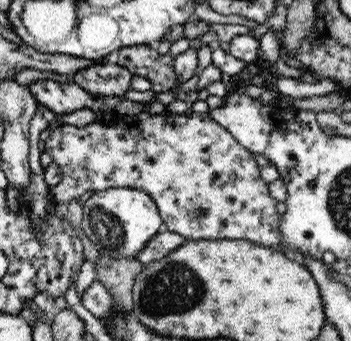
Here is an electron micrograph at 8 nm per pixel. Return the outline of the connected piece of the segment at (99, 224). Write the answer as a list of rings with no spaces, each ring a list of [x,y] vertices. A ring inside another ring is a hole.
[[[127,187],[93,191],[91,197],[82,204],[84,219],[81,227],[95,243],[100,255],[111,259],[133,257],[164,228],[159,209],[147,192]]]

